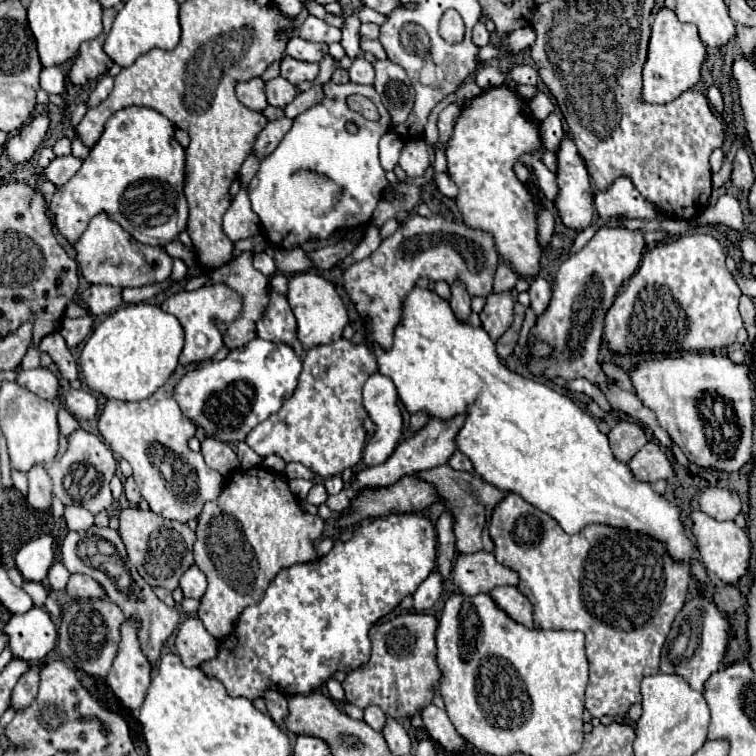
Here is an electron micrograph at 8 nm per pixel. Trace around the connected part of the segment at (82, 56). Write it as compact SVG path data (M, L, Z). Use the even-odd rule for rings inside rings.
M120 6L106 8L106 10L104 10L104 18L102 18L102 20L104 20L104 32L102 32L98 38L88 40L88 42L84 42L84 44L80 46L80 54L78 54L78 58L74 60L72 70L70 70L70 76L68 76L72 84L82 86L82 84L86 84L88 80L96 80L98 76L106 74L106 72L110 70L110 66L114 64L112 58L102 50L102 46L104 46L104 40L106 40L108 32L110 32L112 20L116 18L118 10L120 10Z

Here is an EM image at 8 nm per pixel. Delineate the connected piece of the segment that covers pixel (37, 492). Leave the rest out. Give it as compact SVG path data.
M34 466L28 472L28 482L30 482L28 504L34 510L50 514L52 512L52 482L48 472L42 466Z

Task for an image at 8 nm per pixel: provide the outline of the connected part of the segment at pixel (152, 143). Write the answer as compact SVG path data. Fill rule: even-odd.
M128 106L110 116L100 140L84 158L82 170L54 192L50 210L58 232L70 244L84 234L96 214L104 212L138 242L164 246L186 228L188 202L184 182L186 150L174 138L174 124L152 108ZM166 224L170 228L166 236L144 234L148 228L162 228Z

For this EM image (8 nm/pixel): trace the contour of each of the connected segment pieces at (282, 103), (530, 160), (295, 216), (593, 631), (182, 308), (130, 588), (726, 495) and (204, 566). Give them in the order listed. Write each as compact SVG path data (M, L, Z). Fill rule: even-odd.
M276 76L266 82L266 96L268 96L270 106L286 108L294 100L296 88L290 82L286 82L282 76Z
M536 152L536 154L526 154L526 156L522 156L522 162L532 170L534 178L536 178L538 186L542 188L542 192L546 194L546 198L548 198L548 200L554 200L554 196L556 196L556 192L558 192L556 174L550 172L550 170L544 166L544 162L540 160L540 154L538 154L538 152Z
M332 80L324 84L324 92L326 96L320 104L316 104L314 108L294 118L290 132L284 136L278 148L262 160L260 170L248 184L248 198L252 202L252 210L258 214L262 222L266 240L276 248L292 250L310 240L326 240L336 230L366 226L366 222L370 222L372 218L376 204L382 198L384 188L388 186L386 172L382 170L380 160L378 160L378 142L388 132L390 114L382 106L378 92L372 86L362 86L362 84L352 84L352 82L348 82L346 86L338 86ZM350 94L362 94L370 98L378 106L382 118L378 122L370 122L362 114L352 112L346 106L346 98ZM346 122L354 122L358 130L348 132ZM302 170L322 174L340 186L342 190L340 198L330 212L320 216L320 214L304 212L304 210L298 210L286 204L282 196L284 192L280 190L280 182L284 180L284 176L292 176Z
M506 494L496 506L490 520L490 538L496 544L494 554L498 562L518 572L518 590L532 602L534 626L542 630L580 630L586 634L586 654L590 662L586 710L596 718L624 716L632 704L642 700L642 678L658 672L660 650L688 596L688 568L674 564L664 544L638 532L590 524L580 534L568 536L554 518L522 500L518 494Z
M224 284L202 286L196 292L176 292L170 298L166 298L160 308L168 314L174 314L184 330L184 348L180 354L180 364L186 366L192 362L212 358L224 346L222 332L214 326L214 318L218 318L220 322L232 322L240 314L240 306L240 296Z
M92 526L84 532L68 532L62 544L62 564L72 574L78 572L78 574L86 574L98 580L104 586L108 598L114 604L118 604L118 608L124 612L126 618L138 618L138 624L140 624L138 642L142 646L142 654L148 658L150 666L156 666L162 654L160 652L162 646L168 642L168 638L172 636L172 632L176 630L180 622L180 614L176 608L166 606L162 600L158 600L152 586L146 584L146 580L138 574L138 570L134 570L134 566L130 564L126 556L118 530Z
M706 488L696 496L700 510L716 520L734 520L740 514L740 496L724 488Z
M264 466L234 472L228 478L226 490L214 502L206 502L198 516L194 560L208 578L198 618L206 630L216 640L226 638L242 610L262 600L266 586L280 570L316 560L312 540L322 530L324 520L300 508L282 474Z

